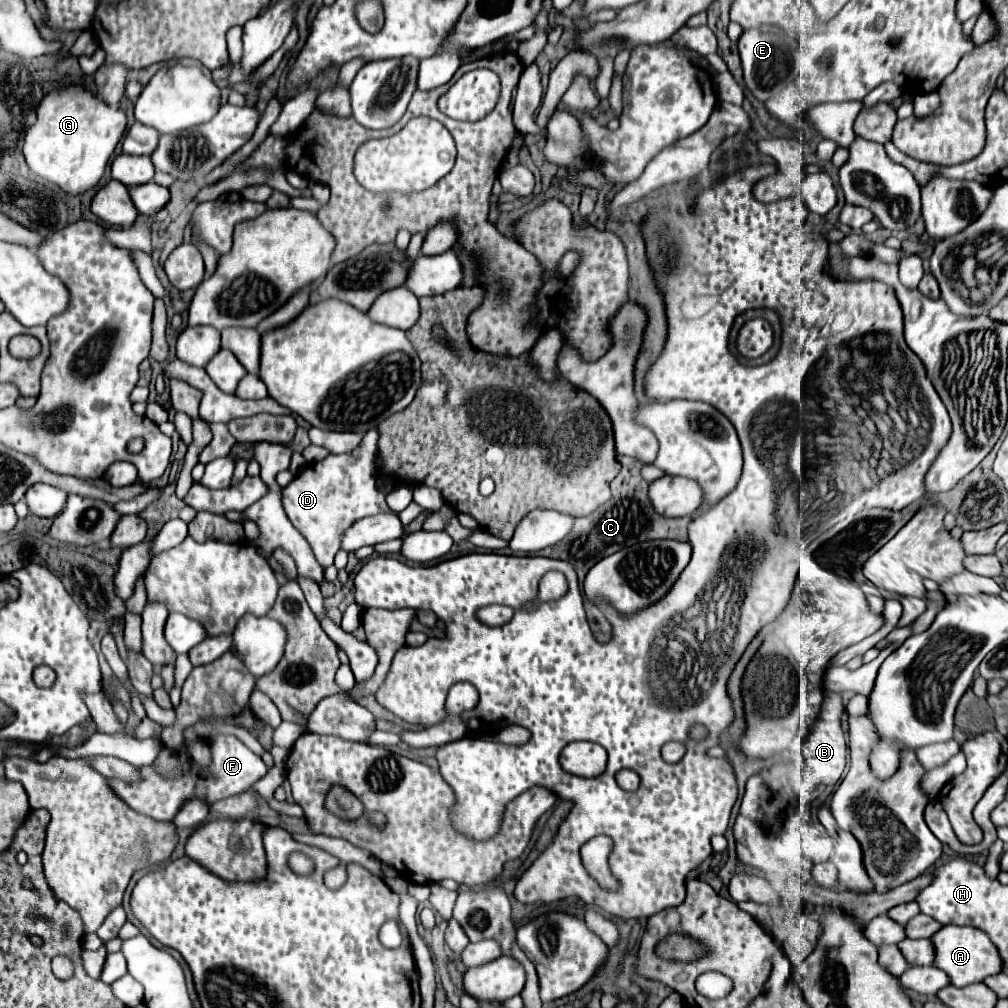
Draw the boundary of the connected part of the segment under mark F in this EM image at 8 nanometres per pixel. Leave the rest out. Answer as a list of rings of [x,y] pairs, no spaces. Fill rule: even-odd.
[[[214,734],[208,738],[208,744],[212,750],[212,766],[208,766],[208,768],[198,766],[194,760],[190,760],[186,756],[180,756],[180,762],[184,766],[184,774],[180,778],[168,780],[168,778],[162,778],[160,774],[156,774],[156,770],[152,766],[142,766],[140,782],[126,784],[126,782],[118,782],[118,780],[110,780],[110,786],[134,810],[138,810],[146,816],[152,816],[156,820],[172,820],[188,798],[200,798],[202,802],[212,804],[216,800],[242,794],[244,790],[252,788],[252,784],[268,772],[268,766],[264,764],[264,760],[258,754],[254,754],[248,746],[244,746],[236,736]]]

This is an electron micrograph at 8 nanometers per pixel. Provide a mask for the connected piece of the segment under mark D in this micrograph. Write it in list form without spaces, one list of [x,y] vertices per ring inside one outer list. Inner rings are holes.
[[[376,428],[364,434],[360,446],[348,454],[328,454],[322,462],[310,464],[300,476],[296,476],[286,488],[282,488],[282,506],[294,528],[308,540],[318,564],[322,568],[332,566],[334,554],[340,550],[338,540],[342,530],[366,516],[392,512],[384,500],[384,494],[376,488],[377,442]]]

